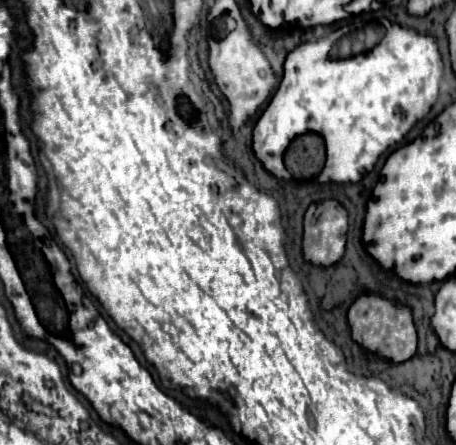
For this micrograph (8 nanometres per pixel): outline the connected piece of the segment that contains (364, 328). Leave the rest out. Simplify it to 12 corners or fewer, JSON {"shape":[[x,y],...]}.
{"shape":[[361,294],[351,338],[389,362],[415,356],[411,310]]}

